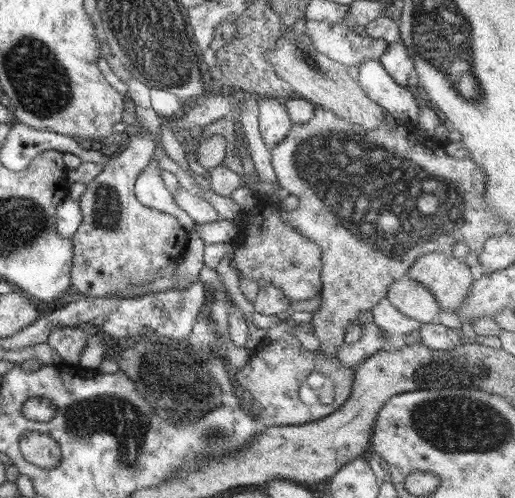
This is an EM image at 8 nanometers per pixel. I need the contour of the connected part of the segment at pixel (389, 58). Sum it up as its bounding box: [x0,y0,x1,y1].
[378,42,415,87]

